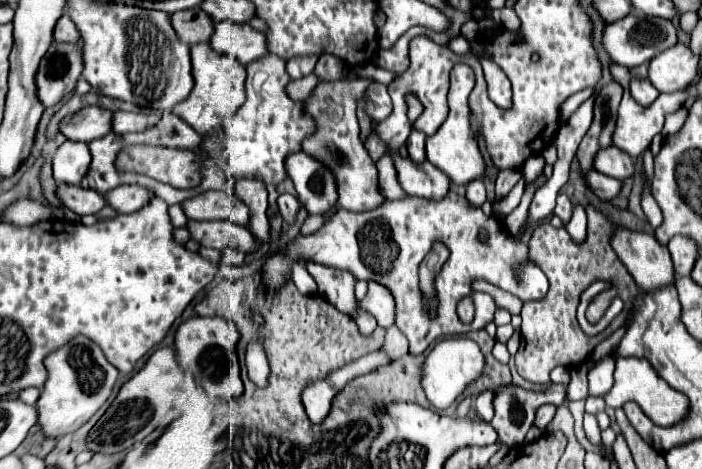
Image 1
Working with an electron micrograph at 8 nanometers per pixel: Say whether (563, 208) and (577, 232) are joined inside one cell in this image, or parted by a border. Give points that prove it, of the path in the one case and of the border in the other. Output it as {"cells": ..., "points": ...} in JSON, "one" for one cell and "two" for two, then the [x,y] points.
{"cells":"two","points":[[565,223],[567,222],[567,220],[570,220],[570,217],[572,216],[573,206]]}

